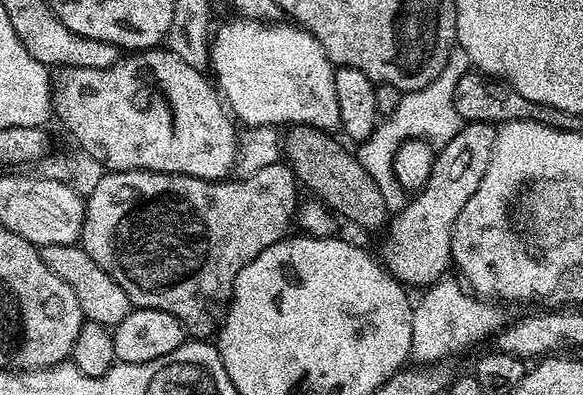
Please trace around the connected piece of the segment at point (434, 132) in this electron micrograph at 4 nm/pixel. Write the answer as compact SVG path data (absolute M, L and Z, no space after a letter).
M460 48L452 50L443 72L439 72L439 76L431 84L427 84L427 88L402 93L399 108L395 108L395 112L384 115L378 121L373 135L356 147L355 155L359 164L379 186L390 212L401 210L407 201L406 191L393 175L393 157L405 142L420 140L428 142L433 148L440 148L446 146L460 132L463 121L455 108L456 85L464 74L470 73L470 70L471 63L467 52L463 52Z

